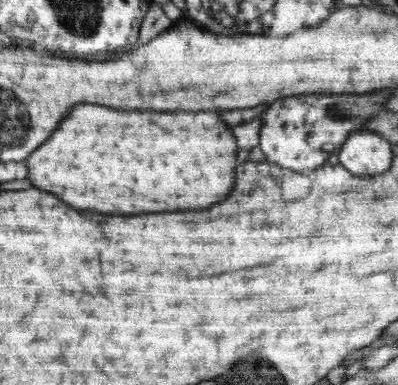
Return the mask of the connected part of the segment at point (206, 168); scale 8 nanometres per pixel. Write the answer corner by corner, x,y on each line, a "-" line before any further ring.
80,104
54,132
44,146
26,158
27,179
78,210
90,208
108,214
196,212
226,200
226,194
234,186
238,144
236,137
214,114
120,112
116,108

